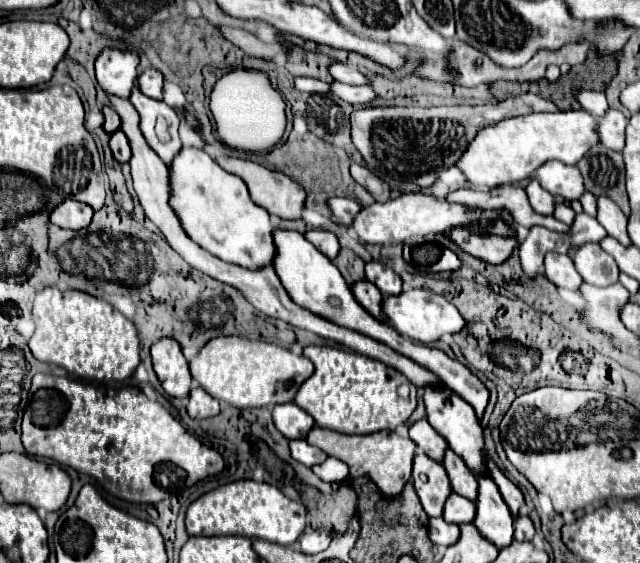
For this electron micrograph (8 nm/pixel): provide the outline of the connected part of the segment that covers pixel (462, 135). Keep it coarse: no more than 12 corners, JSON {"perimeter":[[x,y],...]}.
{"perimeter":[[525,93],[481,107],[367,107],[350,173],[376,202],[383,179],[429,187],[475,133],[557,111]]}

